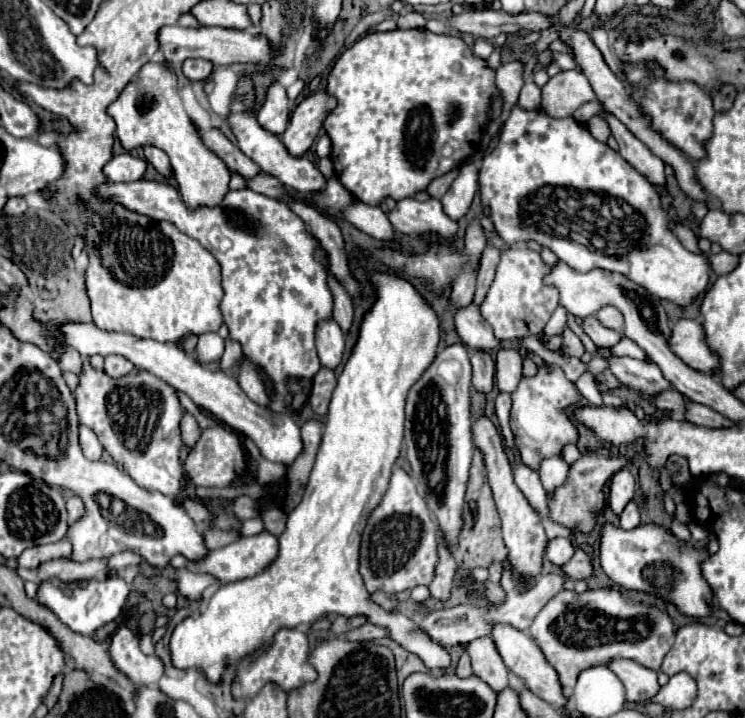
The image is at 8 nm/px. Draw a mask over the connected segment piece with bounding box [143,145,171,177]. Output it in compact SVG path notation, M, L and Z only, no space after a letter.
M145 145L145 147L143 147L143 153L145 153L145 159L147 159L159 173L163 173L163 175L167 175L167 177L171 175L169 157L167 157L165 151L161 151L161 149L153 147L153 145Z

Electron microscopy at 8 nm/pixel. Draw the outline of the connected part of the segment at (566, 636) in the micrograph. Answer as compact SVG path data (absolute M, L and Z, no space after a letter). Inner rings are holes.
M595 589L585 593L587 599L579 601L579 595L573 591L559 591L535 617L529 633L535 637L543 649L547 661L559 673L565 695L573 693L575 679L579 671L605 663L617 657L633 659L649 669L659 671L663 657L671 649L671 629L673 623L667 613L629 603L619 591L613 589ZM655 641L657 641L657 665L655 665Z

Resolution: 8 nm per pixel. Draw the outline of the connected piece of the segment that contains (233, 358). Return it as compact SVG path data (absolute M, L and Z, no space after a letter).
M227 337L227 339L225 339L225 353L223 353L223 357L221 357L221 371L229 371L229 369L239 361L241 355L243 355L241 345Z

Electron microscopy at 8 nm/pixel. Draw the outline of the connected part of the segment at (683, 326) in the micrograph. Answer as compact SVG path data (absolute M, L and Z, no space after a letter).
M679 319L671 327L671 351L683 359L691 369L697 369L701 373L711 373L719 363L717 357L709 351L705 345L703 327L699 321L693 319Z

